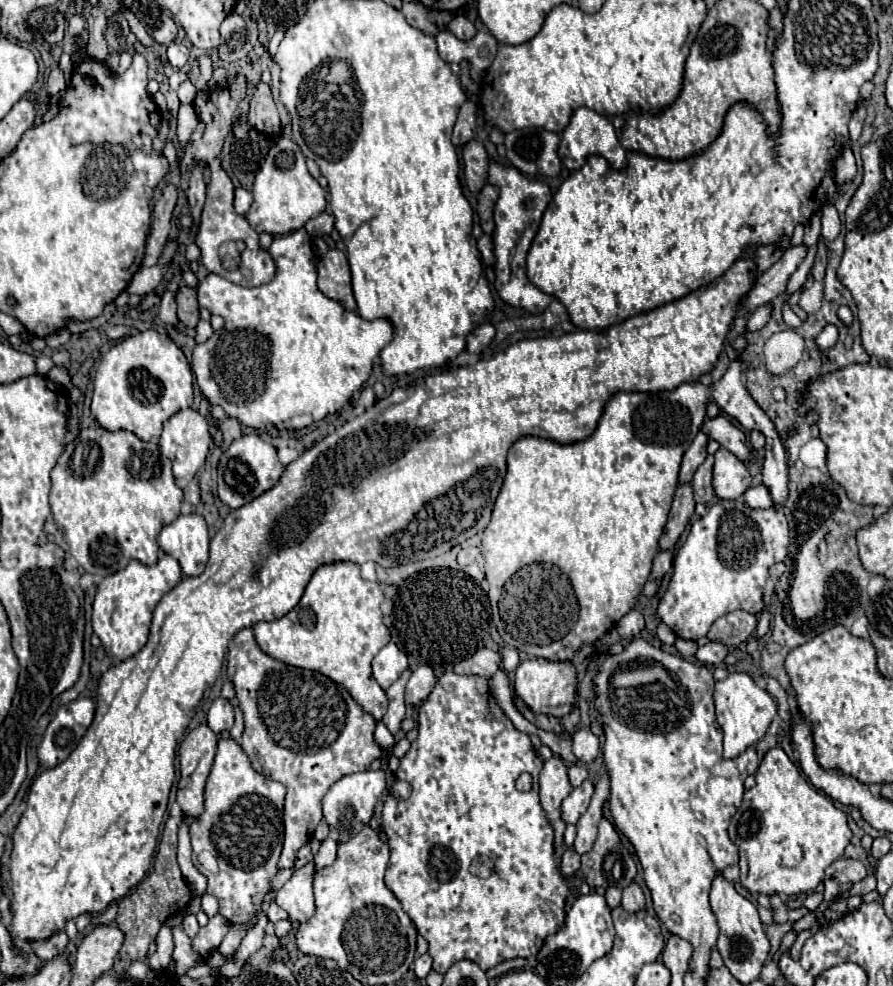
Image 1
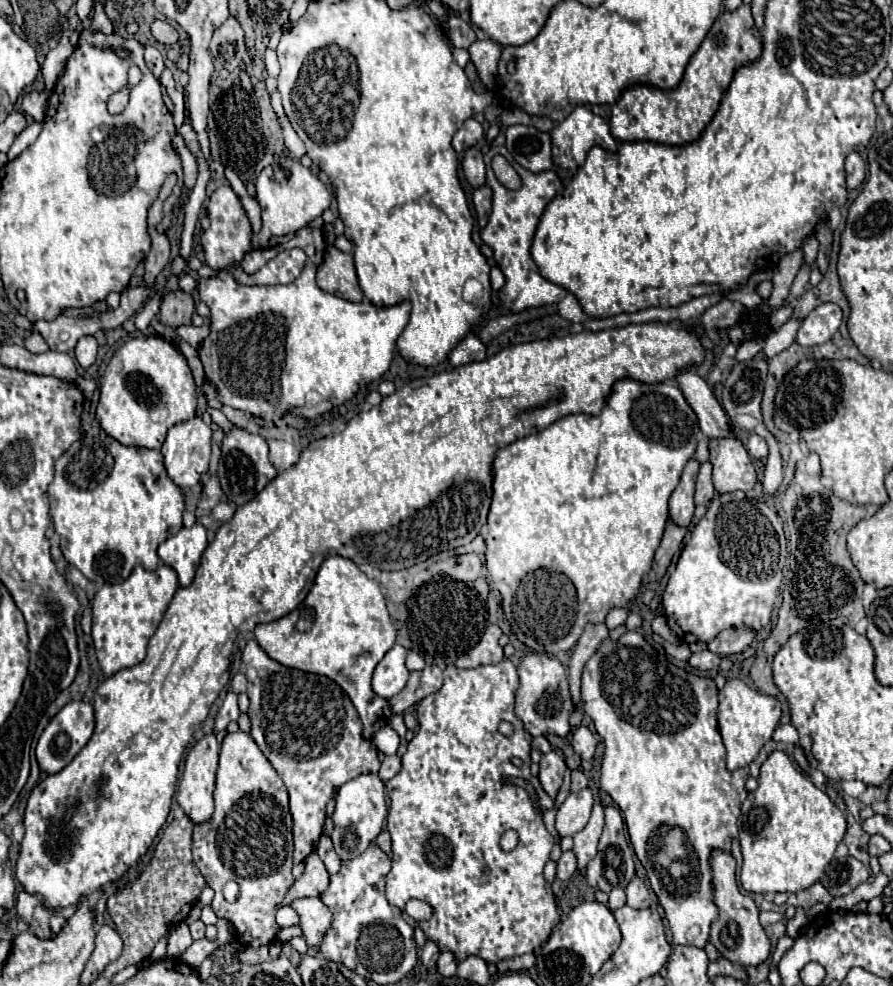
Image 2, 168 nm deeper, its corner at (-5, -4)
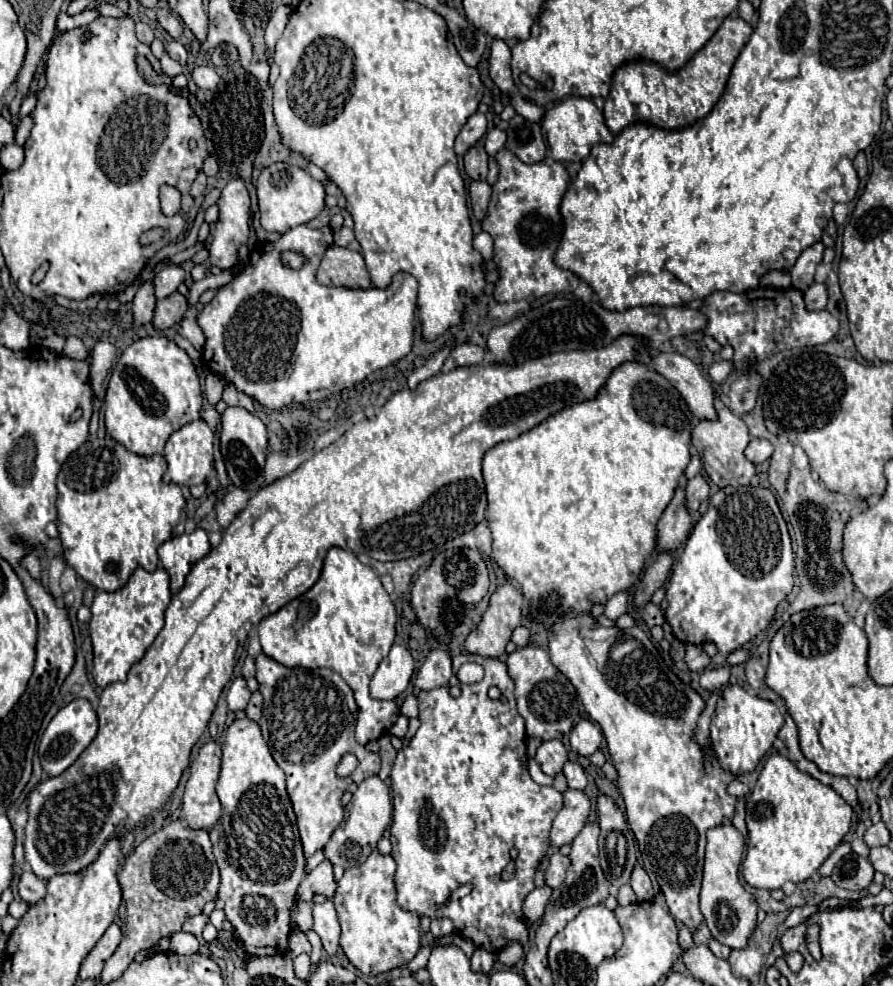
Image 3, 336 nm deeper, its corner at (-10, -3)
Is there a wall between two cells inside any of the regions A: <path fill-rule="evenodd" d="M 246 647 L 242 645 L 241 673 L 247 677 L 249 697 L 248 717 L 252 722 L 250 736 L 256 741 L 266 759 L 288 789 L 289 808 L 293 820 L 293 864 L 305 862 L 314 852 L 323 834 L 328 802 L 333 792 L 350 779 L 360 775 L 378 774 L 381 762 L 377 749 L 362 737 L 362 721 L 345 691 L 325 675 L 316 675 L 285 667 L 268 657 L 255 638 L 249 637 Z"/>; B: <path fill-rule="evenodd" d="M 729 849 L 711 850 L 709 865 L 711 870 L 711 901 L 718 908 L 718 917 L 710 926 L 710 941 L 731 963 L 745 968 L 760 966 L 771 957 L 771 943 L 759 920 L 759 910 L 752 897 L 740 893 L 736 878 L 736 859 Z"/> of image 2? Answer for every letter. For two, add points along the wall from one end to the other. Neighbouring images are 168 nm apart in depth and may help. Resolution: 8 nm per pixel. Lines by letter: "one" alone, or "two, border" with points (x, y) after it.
A: one
B: one

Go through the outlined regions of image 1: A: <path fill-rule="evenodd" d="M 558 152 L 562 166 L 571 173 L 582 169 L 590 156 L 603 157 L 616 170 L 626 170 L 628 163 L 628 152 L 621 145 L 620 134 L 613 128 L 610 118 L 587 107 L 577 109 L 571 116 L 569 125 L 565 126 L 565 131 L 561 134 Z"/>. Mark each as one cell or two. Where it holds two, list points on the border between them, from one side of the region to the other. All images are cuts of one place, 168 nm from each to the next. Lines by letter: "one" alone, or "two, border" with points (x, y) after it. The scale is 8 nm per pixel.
A: one

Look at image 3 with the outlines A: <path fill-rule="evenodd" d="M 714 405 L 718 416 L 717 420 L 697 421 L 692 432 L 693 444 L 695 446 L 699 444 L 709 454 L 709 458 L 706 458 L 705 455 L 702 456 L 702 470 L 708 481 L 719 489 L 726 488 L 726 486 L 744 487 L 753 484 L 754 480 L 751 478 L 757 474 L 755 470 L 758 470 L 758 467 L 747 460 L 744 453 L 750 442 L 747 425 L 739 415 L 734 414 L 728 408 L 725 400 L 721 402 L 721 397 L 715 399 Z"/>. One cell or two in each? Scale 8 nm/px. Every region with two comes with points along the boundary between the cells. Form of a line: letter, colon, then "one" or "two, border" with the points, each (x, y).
A: one

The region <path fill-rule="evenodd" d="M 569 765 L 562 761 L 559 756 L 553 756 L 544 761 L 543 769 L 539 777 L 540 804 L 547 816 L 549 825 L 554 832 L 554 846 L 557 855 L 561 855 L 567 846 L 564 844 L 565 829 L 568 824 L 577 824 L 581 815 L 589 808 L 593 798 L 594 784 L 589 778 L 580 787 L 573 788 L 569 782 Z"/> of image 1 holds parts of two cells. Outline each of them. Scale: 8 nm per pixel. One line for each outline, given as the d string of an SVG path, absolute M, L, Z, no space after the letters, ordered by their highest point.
M559 756L544 761L539 777L540 804L554 832L554 846L557 855L561 855L567 846L564 834L567 824L563 821L561 807L563 800L571 793L573 787L569 782L569 765Z
M589 778L580 787L573 788L571 793L563 800L561 807L565 824L577 824L581 815L584 815L587 808L589 808L593 792L594 784Z

